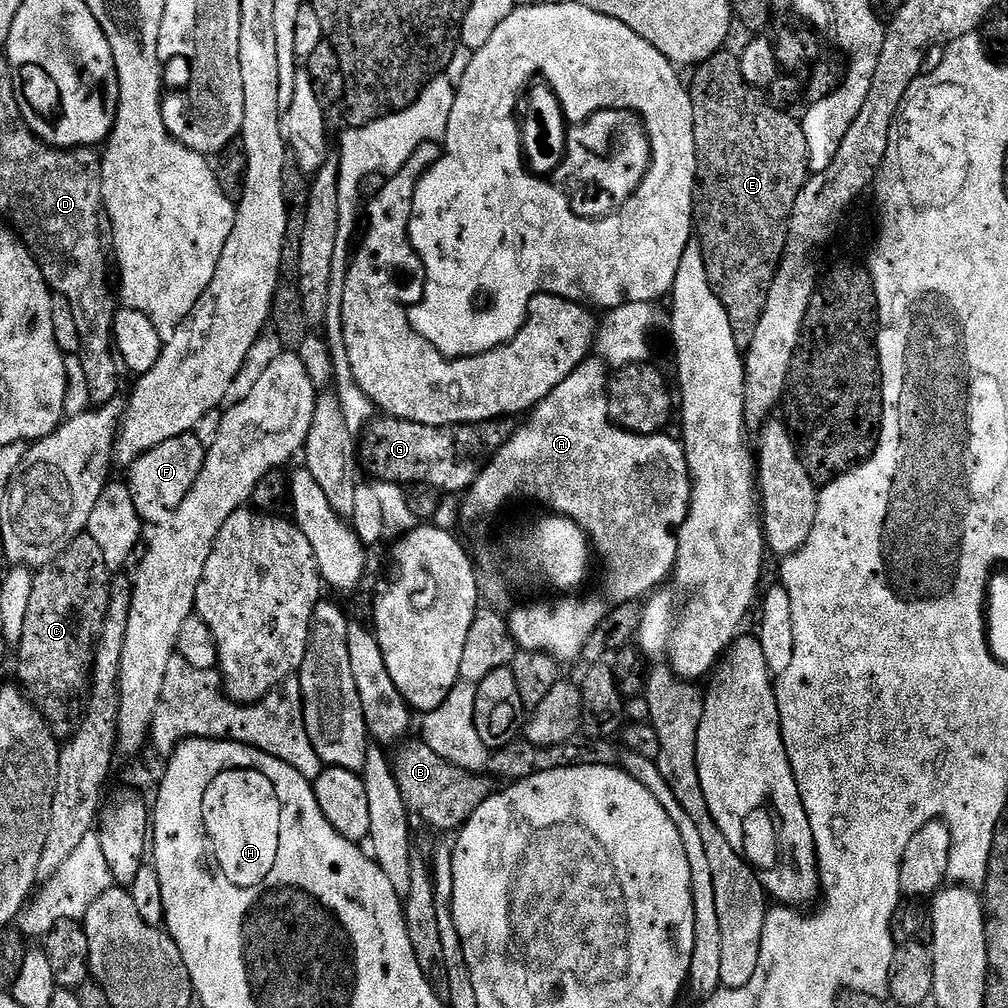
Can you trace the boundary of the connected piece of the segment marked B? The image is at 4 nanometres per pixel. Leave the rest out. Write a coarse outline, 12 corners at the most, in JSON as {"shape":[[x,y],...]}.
{"shape":[[423,739],[392,760],[403,801],[459,831],[491,779],[448,763]]}

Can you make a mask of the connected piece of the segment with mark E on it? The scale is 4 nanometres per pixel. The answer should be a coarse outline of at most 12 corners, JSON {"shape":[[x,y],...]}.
{"shape":[[721,50],[690,80],[694,232],[742,350],[808,181],[804,125]]}

